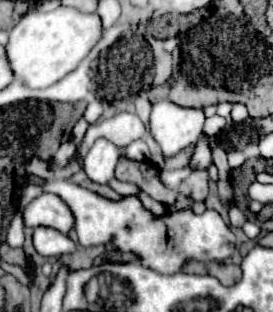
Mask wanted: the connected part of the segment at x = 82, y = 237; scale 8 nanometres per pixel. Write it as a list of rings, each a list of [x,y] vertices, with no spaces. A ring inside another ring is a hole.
[[[52,181],[52,183],[44,183],[44,191],[52,191],[58,197],[62,197],[66,201],[66,205],[70,207],[70,211],[74,213],[76,219],[76,233],[78,233],[78,241],[84,247],[92,247],[94,243],[104,243],[104,245],[112,245],[114,249],[122,251],[122,253],[136,253],[136,257],[140,257],[138,263],[142,263],[144,267],[150,267],[162,275],[172,275],[182,271],[184,261],[226,261],[234,249],[236,249],[236,237],[230,231],[230,227],[224,223],[224,219],[220,217],[218,211],[214,209],[206,209],[206,213],[196,215],[192,211],[192,199],[188,195],[180,195],[174,203],[164,203],[164,213],[156,215],[150,209],[146,209],[142,205],[142,201],[138,199],[138,195],[124,195],[118,201],[114,199],[104,199],[102,195],[84,189],[72,181]]]

